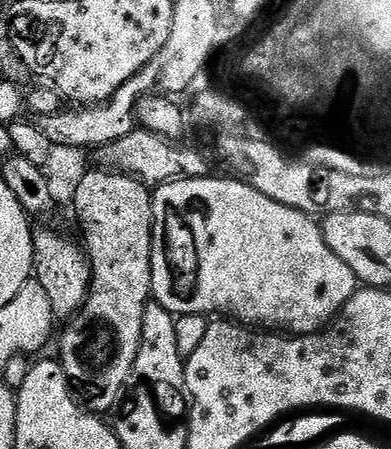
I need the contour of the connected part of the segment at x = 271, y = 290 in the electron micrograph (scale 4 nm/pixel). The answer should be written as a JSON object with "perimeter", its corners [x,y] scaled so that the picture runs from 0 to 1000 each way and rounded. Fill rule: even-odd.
{"perimeter":[[[463,383],[453,392],[430,392],[425,401],[409,403],[402,421],[402,483],[391,497],[391,639],[389,657],[409,675],[427,684],[465,695],[491,686],[588,686],[588,697],[624,708],[637,717],[665,717],[678,726],[706,726],[719,735],[767,735],[818,726],[854,695],[877,682],[877,673],[918,637],[918,608],[913,599],[887,584],[836,539],[826,539],[821,514],[813,512],[808,497],[798,488],[788,490],[788,479],[772,477],[762,465],[744,463],[719,445],[706,445],[691,428],[673,423],[665,410],[645,399],[593,401],[586,392],[565,392],[540,383]]]}

